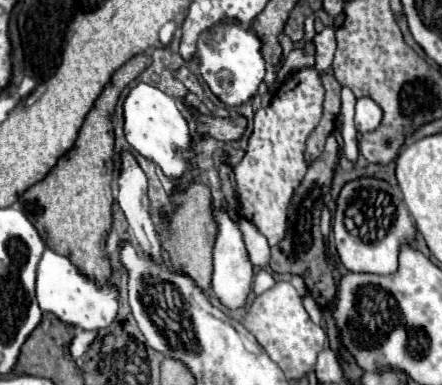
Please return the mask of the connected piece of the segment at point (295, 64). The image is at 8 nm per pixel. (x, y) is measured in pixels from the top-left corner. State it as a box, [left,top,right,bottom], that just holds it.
[277,48,315,82]

